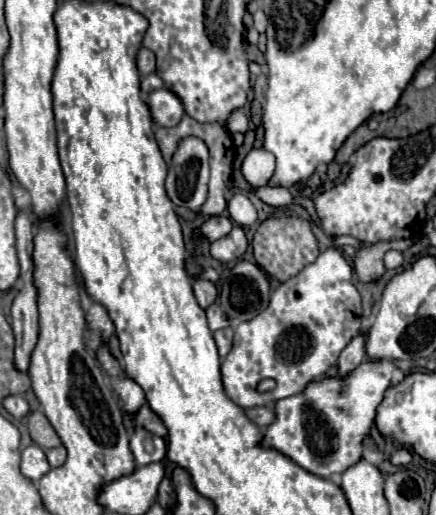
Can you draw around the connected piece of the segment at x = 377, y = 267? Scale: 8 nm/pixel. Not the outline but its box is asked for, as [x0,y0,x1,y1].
[354,241,402,281]

